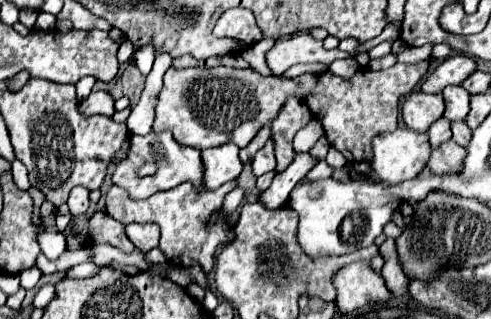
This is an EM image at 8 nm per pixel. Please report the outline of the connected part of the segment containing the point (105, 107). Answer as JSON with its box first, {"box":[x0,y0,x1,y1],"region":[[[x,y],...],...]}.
{"box":[81,91,115,115],"region":[[[93,91],[87,99],[81,101],[81,111],[85,113],[101,113],[101,115],[113,115],[115,113],[115,99],[109,91]]]}

